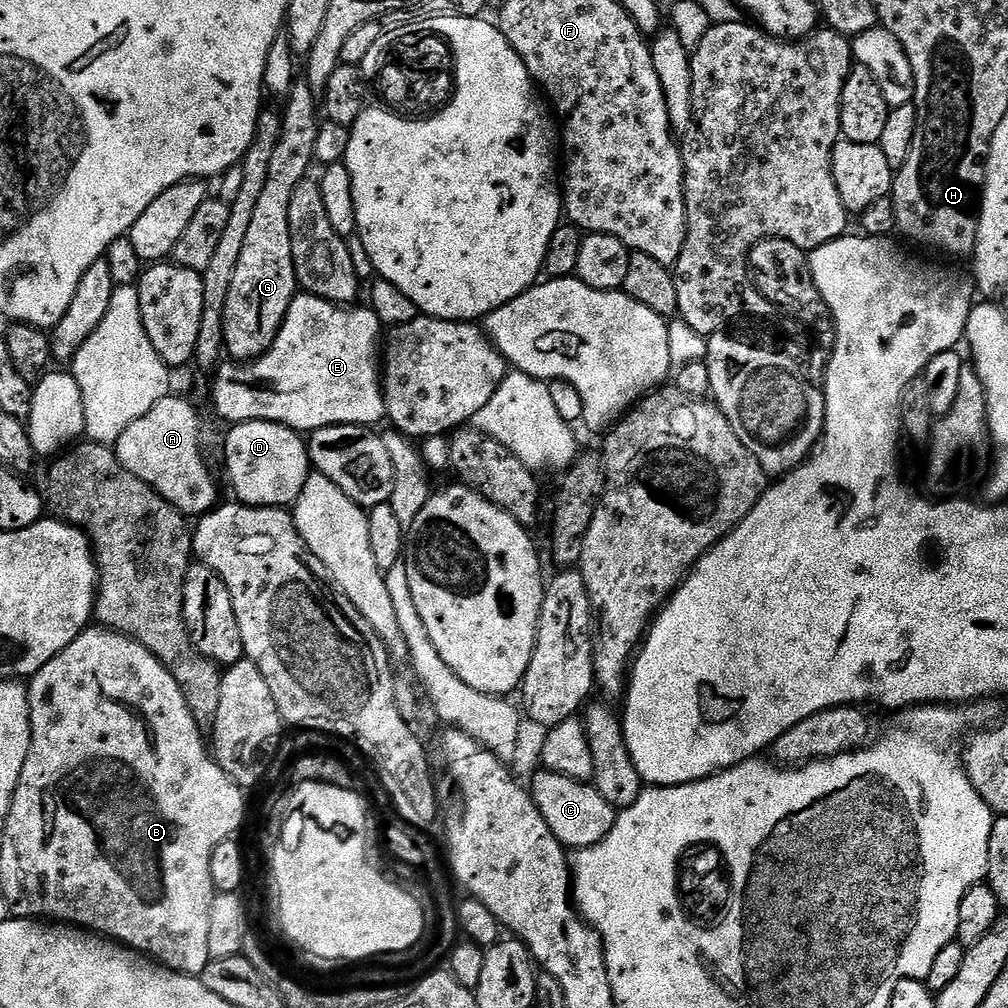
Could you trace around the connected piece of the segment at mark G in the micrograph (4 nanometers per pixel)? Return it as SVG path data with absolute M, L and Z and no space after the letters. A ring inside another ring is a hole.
M304 78L297 79L283 104L282 134L278 146L274 146L266 187L254 209L242 255L238 257L238 267L230 282L230 295L226 298L224 347L227 355L236 362L256 360L272 349L292 299L298 294L290 246L290 198L294 196L294 190L298 190L298 182L305 180L311 173L308 171L314 168L314 142L318 142L322 116L318 111L318 93Z

